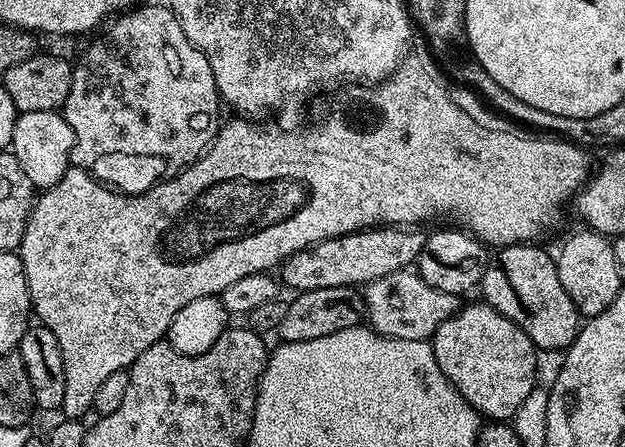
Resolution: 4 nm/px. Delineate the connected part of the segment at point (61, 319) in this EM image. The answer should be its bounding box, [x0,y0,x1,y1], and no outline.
[17,50,593,420]

